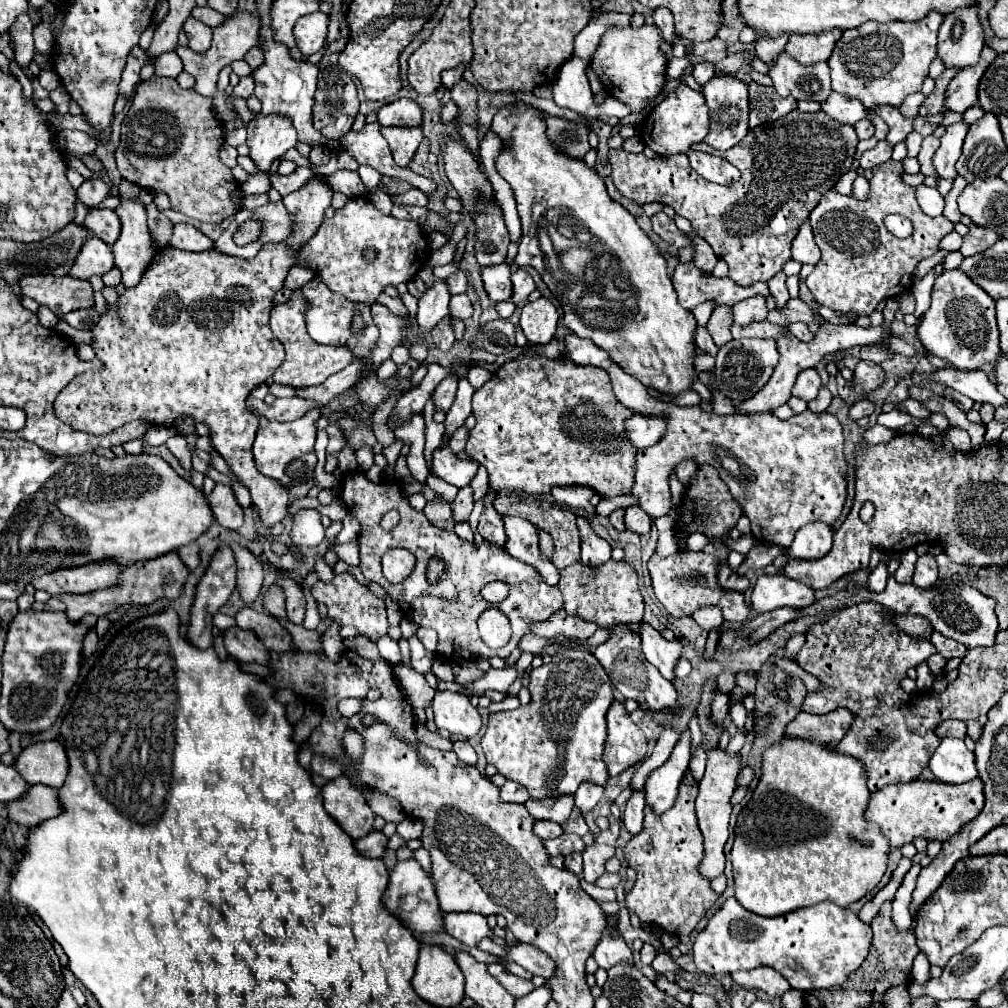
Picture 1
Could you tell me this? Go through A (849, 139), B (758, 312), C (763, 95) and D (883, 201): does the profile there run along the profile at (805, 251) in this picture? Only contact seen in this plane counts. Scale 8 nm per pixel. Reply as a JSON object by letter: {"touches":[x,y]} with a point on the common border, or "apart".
{"A":{"touches":[794,237]},"B":"apart","C":"apart","D":{"touches":[815,242]}}

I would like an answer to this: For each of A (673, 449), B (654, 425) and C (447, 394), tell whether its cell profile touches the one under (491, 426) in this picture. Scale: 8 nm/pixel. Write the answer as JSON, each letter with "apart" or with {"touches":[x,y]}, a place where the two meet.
{"A":{"touches":[609,380]},"B":{"touches":[624,433]},"C":"apart"}

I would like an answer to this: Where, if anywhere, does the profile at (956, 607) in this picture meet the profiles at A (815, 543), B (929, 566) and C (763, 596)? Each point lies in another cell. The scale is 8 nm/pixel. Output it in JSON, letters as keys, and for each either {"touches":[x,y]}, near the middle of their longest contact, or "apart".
{"A":"apart","B":{"touches":[925,587]},"C":{"touches":[807,605]}}

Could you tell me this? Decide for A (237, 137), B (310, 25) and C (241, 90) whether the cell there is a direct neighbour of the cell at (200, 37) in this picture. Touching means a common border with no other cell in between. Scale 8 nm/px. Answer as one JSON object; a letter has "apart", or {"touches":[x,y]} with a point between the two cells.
{"A":"apart","B":"apart","C":"apart"}

